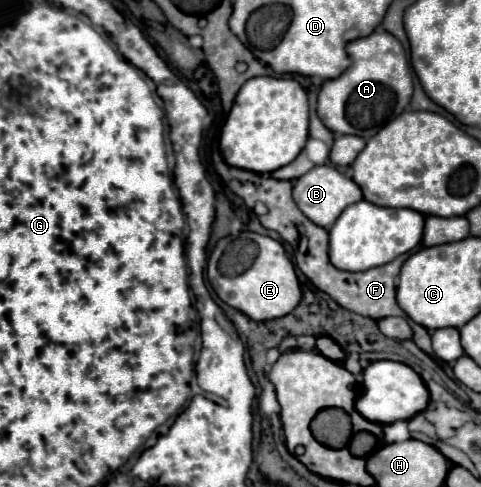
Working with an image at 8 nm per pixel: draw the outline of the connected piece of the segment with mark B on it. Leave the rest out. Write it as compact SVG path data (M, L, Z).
M314 166L310 172L300 176L298 180L294 180L296 206L308 220L312 220L314 224L318 224L322 228L330 228L346 206L360 202L360 200L362 200L362 194L360 194L360 188L356 186L356 182L352 182L350 178L340 174L334 166Z

